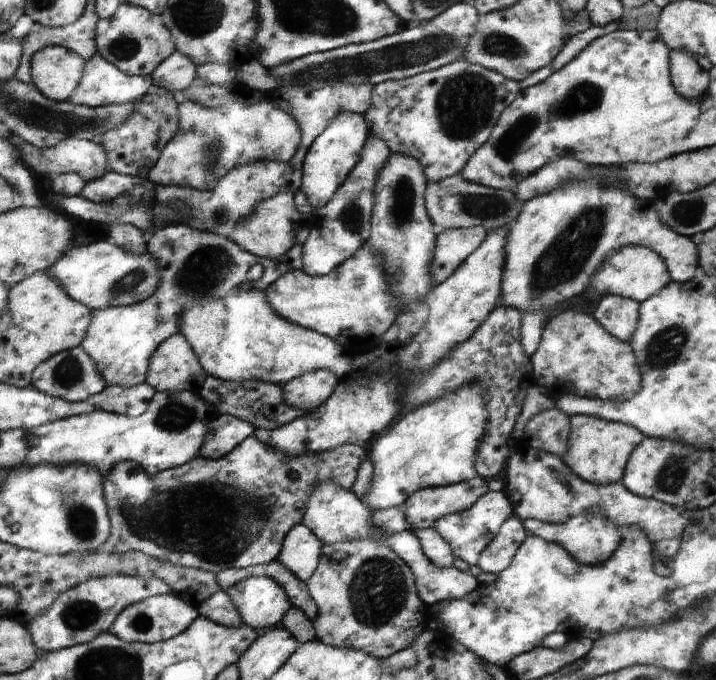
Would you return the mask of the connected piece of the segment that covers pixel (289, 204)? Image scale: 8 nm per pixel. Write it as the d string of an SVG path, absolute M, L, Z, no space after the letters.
M280 192L267 201L262 201L256 207L255 213L248 218L242 228L234 230L230 234L230 239L239 243L244 250L251 251L253 255L267 259L283 256L288 250L291 250L294 244L294 234L300 228L300 214L296 210L295 192Z

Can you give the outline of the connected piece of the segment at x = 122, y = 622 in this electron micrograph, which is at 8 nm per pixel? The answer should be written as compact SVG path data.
M171 592L151 596L142 602L137 602L136 606L128 606L128 610L124 610L120 618L116 618L115 624L109 631L129 643L158 643L183 633L194 624L199 615L199 610L192 607L187 599Z

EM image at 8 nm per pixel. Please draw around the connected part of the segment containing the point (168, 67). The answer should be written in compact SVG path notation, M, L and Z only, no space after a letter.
M175 51L151 74L154 87L179 95L198 75L198 66L188 55Z

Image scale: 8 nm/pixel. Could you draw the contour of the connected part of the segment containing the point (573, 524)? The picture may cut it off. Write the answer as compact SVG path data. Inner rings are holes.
M580 514L580 516L568 518L566 522L557 522L556 524L526 519L523 520L523 525L530 535L560 544L564 550L568 551L568 554L572 555L572 558L576 559L576 562L586 564L586 566L594 566L598 562L608 560L619 548L619 542L622 540L618 534L618 526L602 514Z

